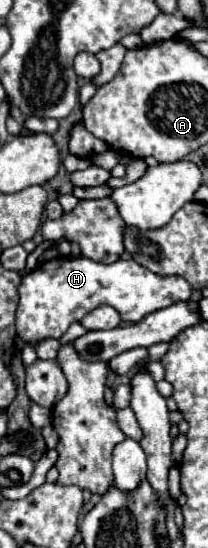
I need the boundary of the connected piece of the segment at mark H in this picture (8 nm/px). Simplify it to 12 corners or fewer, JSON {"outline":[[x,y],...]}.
{"outline":[[54,257],[22,277],[16,331],[60,339],[112,305],[122,321],[188,301],[134,259]]}

